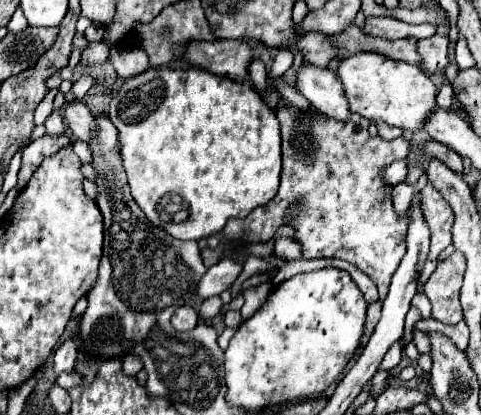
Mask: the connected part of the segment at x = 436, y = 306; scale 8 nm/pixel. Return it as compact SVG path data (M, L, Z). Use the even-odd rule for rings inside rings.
M455 250L449 258L437 264L435 272L423 286L427 298L431 298L431 314L435 320L453 326L463 319L459 295L464 274L465 256Z

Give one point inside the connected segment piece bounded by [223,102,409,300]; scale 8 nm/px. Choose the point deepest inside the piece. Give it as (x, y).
(333, 169)

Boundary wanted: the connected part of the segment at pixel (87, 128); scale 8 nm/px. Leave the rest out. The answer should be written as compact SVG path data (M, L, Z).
M73 100L73 102L65 104L63 118L65 118L65 124L73 130L73 134L79 140L89 142L91 134L95 134L95 122L93 122L93 116L91 116L89 108L85 106L85 102Z

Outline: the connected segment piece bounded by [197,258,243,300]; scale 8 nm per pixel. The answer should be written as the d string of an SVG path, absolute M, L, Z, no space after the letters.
M233 258L219 260L201 278L197 294L205 300L205 298L211 298L211 296L217 296L217 294L229 290L233 286L233 282L241 276L241 270L243 270L243 264L235 262Z

